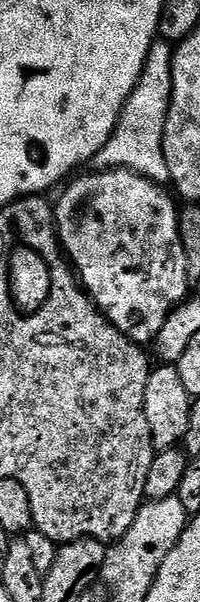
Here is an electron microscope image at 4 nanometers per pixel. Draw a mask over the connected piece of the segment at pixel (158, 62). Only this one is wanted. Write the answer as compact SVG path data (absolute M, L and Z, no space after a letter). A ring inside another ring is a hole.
M156 39L147 54L143 74L121 111L119 122L103 150L93 157L94 169L129 168L162 186L169 184L167 158L163 154L163 134L167 122L167 110L171 102L171 62L174 45L170 41Z

